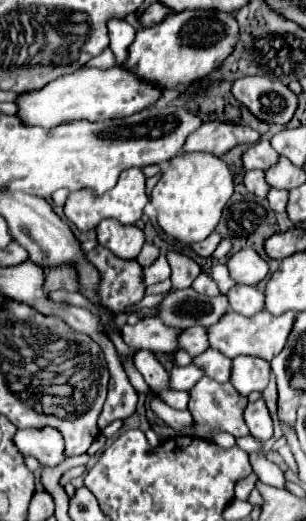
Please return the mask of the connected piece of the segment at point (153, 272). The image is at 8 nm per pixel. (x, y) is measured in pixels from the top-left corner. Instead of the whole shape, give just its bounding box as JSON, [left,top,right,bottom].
[143,256,171,286]

